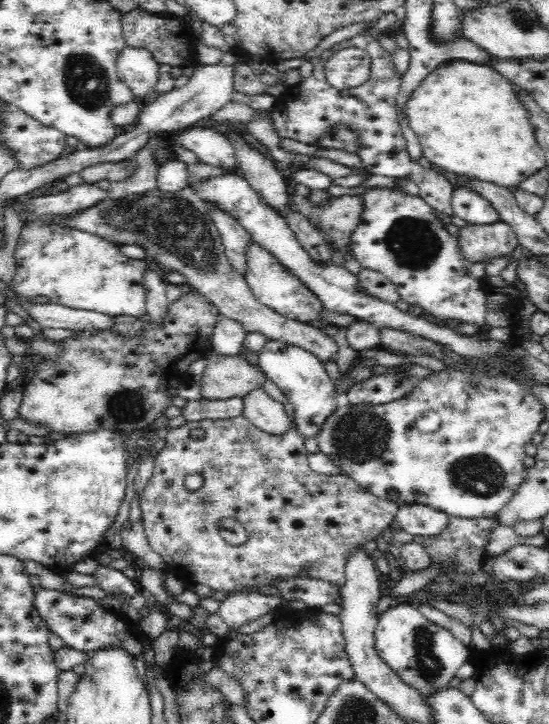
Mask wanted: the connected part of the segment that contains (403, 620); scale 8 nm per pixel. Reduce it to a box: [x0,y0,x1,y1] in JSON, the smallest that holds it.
[375,602,469,696]

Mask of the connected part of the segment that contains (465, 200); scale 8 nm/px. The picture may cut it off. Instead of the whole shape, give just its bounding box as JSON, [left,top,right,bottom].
[451,188,501,224]

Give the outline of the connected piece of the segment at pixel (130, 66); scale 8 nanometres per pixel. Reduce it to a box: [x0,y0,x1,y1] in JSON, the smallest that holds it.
[117,46,160,100]

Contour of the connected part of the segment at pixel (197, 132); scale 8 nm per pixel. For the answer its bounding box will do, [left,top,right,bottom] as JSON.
[174,124,236,169]

